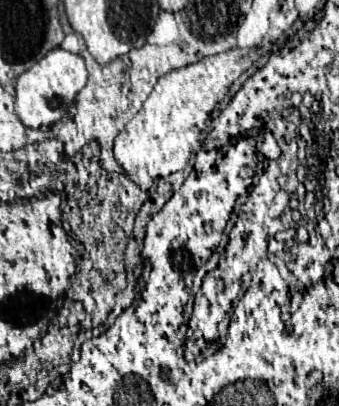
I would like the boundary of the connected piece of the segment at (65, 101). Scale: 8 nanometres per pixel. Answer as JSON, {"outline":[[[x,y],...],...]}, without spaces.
{"outline":[[[52,48],[42,60],[38,60],[30,70],[16,80],[16,116],[28,128],[44,128],[56,124],[72,106],[76,94],[86,84],[86,66],[82,56],[66,52],[62,48]]]}

